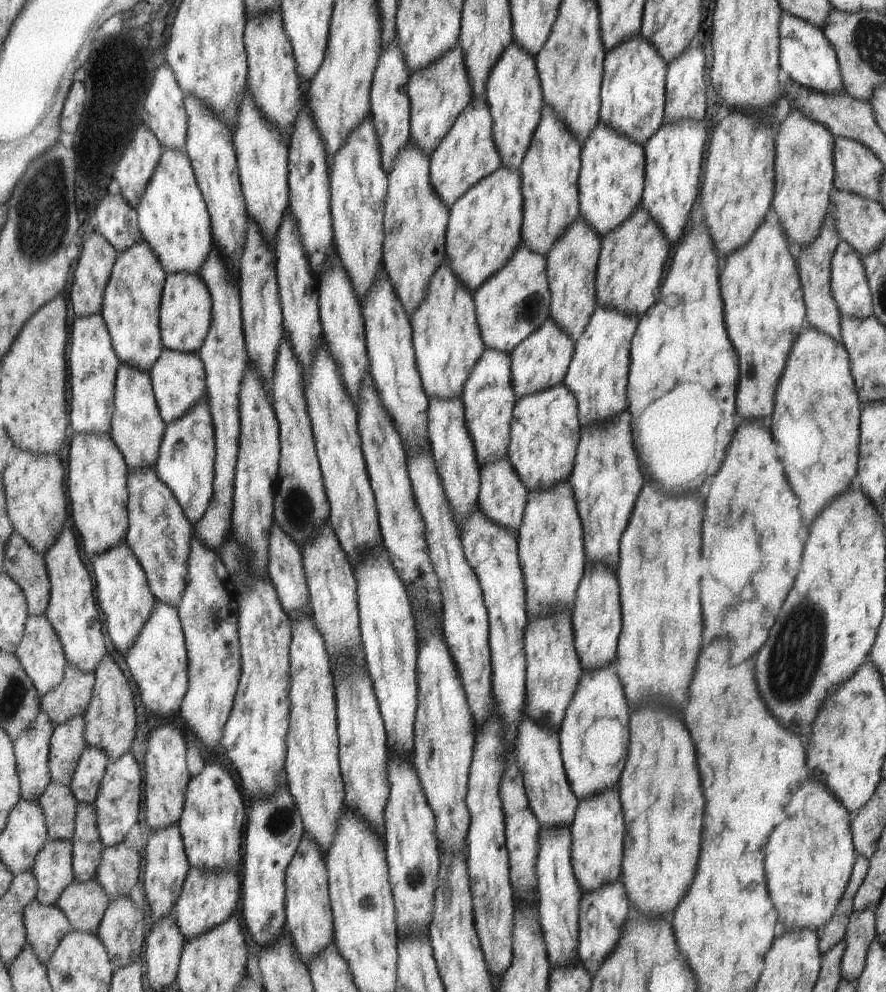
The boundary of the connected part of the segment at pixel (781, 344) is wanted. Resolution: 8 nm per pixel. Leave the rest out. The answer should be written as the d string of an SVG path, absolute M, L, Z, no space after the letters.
M765 219L761 220L759 228L742 248L737 248L731 255L724 257L721 276L723 312L727 312L727 332L731 332L731 344L739 348L739 416L743 420L765 418L773 412L773 394L783 372L787 354L795 336L801 331L805 310L803 305L801 284L798 278L798 267L795 255L788 245L787 238L776 222L770 225Z

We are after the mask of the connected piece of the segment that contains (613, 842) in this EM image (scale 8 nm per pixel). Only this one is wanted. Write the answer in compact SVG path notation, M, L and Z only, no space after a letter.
M620 786L579 800L571 831L574 833L575 876L578 877L583 893L597 892L599 888L615 884L615 880L622 878L627 823Z

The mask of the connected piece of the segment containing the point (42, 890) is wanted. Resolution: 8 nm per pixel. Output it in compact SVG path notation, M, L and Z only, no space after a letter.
M52 840L43 846L35 860L35 877L41 904L57 904L67 886L76 880L73 870L73 846L69 840Z

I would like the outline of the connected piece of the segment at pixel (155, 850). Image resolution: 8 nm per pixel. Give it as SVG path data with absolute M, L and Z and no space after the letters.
M171 824L169 828L152 830L147 840L146 849L143 850L145 859L143 884L146 890L146 899L151 907L153 921L157 922L157 920L163 920L165 916L169 916L172 911L175 912L191 866L179 824Z

